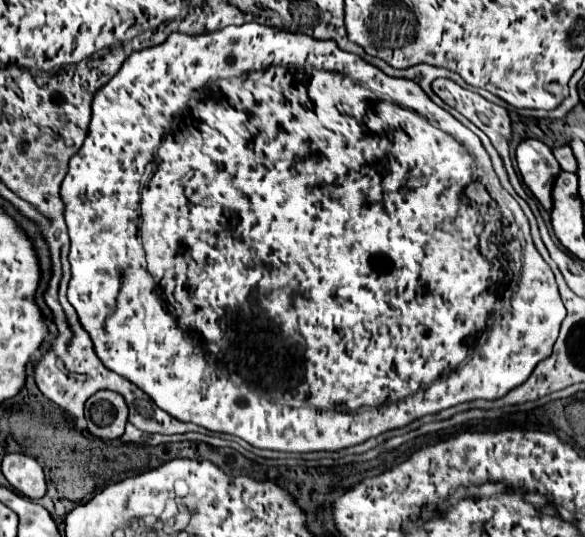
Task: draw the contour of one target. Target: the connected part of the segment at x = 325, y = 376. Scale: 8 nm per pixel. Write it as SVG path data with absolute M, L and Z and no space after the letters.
M247 23L241 27L225 27L225 29L219 29L213 33L203 33L203 35L173 33L167 37L165 43L155 45L151 49L143 49L143 51L127 57L125 63L121 65L121 69L117 71L117 75L103 89L99 89L93 99L93 119L91 119L89 135L81 147L81 151L71 157L69 173L61 185L61 197L65 203L63 217L65 217L65 223L69 229L69 237L71 237L71 251L69 251L71 281L69 281L69 289L67 289L67 299L75 307L83 329L89 333L89 337L93 341L93 349L95 349L97 357L101 359L101 363L107 369L111 369L117 375L135 383L139 389L143 389L155 401L155 405L159 409L163 409L171 417L185 421L185 423L201 425L215 433L229 433L229 435L241 437L243 441L247 441L249 445L259 447L259 449L289 451L289 453L339 451L339 449L363 443L369 437L377 437L389 429L405 427L407 423L411 423L423 415L439 413L447 407L453 407L453 405L459 405L465 401L499 399L505 393L509 393L511 389L525 383L529 379L529 375L533 373L533 369L537 367L537 363L551 355L551 349L559 335L561 321L565 319L565 305L559 297L555 275L543 257L537 253L532 237L527 237L527 241L521 241L521 231L515 225L513 213L489 195L487 183L483 181L483 173L479 173L479 169L475 169L475 161L471 161L471 157L475 153L475 145L477 145L475 139L477 137L457 121L451 113L447 113L445 109L435 105L423 93L423 89L419 89L419 85L415 85L415 81L387 77L381 69L369 65L359 55L341 51L335 45L335 41L319 41L309 35L289 33L289 31L283 31L277 27L263 27L259 23Z

